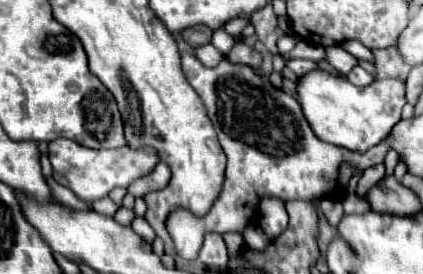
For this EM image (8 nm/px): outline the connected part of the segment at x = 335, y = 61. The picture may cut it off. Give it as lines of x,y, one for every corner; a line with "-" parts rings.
340,45
324,47
324,51
326,51
326,61
328,61
334,69
338,69
338,71
342,71
342,73
348,73
354,65
358,65
358,61
356,61
348,51
344,51

